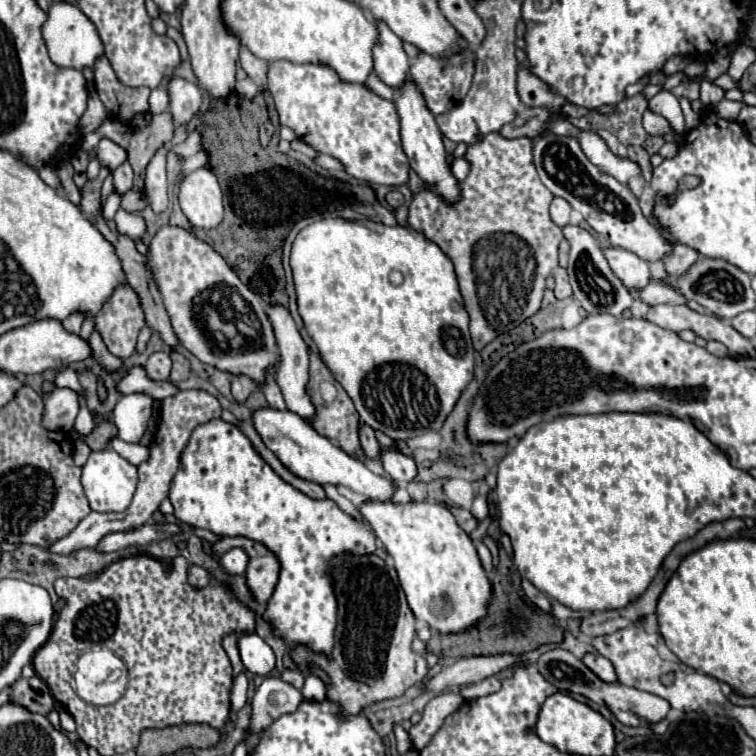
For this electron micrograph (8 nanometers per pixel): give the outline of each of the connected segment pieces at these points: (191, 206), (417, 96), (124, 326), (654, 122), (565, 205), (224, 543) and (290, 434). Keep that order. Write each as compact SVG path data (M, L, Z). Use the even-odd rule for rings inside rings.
M209 168L189 174L179 186L179 204L191 226L215 228L223 220L221 188Z
M407 80L405 86L397 90L395 106L397 106L397 114L401 118L403 150L409 158L411 168L417 172L417 176L425 184L431 184L431 190L435 194L441 194L441 198L445 198L445 202L457 202L457 198L461 198L461 190L457 190L457 178L453 176L451 164L447 162L447 152L443 148L441 130L437 128L435 116L429 112L421 92L415 88L415 84L411 80Z
M119 286L95 316L95 324L109 352L119 358L129 358L135 352L137 334L145 326L145 314L133 288Z
M649 108L643 112L643 128L649 132L649 134L669 134L671 132L671 126L669 122L659 116L659 114L653 114Z
M553 198L553 202L551 202L551 218L553 218L553 222L559 228L563 228L563 226L569 224L569 216L571 216L569 202L563 200L563 198Z
M221 538L211 546L215 556L221 556L231 548L243 548L247 552L249 556L249 566L245 572L247 586L259 604L267 604L279 578L279 560L269 548L249 538Z
M257 408L251 412L251 420L253 420L255 430L263 438L265 446L299 478L305 478L305 480L311 480L317 484L325 484L325 482L329 482L327 476L339 474L341 486L345 486L357 494L363 494L363 496L371 498L373 502L391 500L391 496L397 488L397 484L391 478L373 474L365 466L365 462L345 454L345 450L341 450L341 446L335 446L335 444L331 444L329 438L317 434L301 416L297 416L289 410L281 412L275 408Z

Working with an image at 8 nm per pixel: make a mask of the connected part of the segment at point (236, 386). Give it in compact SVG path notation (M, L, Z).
M235 374L231 376L231 392L237 398L237 402L243 402L249 394L253 394L257 390L259 390L259 386L251 378L245 378L241 374L239 376L235 376Z

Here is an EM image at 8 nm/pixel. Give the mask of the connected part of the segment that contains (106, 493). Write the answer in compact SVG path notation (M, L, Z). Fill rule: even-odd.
M105 448L91 452L89 460L83 466L83 490L89 500L91 510L95 512L123 512L133 498L138 482L137 467L119 456L115 450Z

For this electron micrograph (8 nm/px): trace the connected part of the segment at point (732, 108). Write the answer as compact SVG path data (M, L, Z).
M723 98L717 105L716 112L719 116L727 120L736 120L744 105L743 102Z

